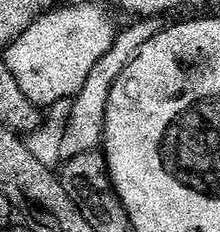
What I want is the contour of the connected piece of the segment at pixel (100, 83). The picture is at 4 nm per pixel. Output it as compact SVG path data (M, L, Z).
M159 17L139 18L131 22L125 30L119 30L110 51L98 61L97 66L90 71L82 91L73 98L74 109L71 112L68 125L64 128L62 139L63 162L69 161L75 156L84 155L87 151L99 148L103 144L106 121L106 107L109 106L110 92L119 75L134 61L138 51L142 49L154 36L165 29L165 20Z

